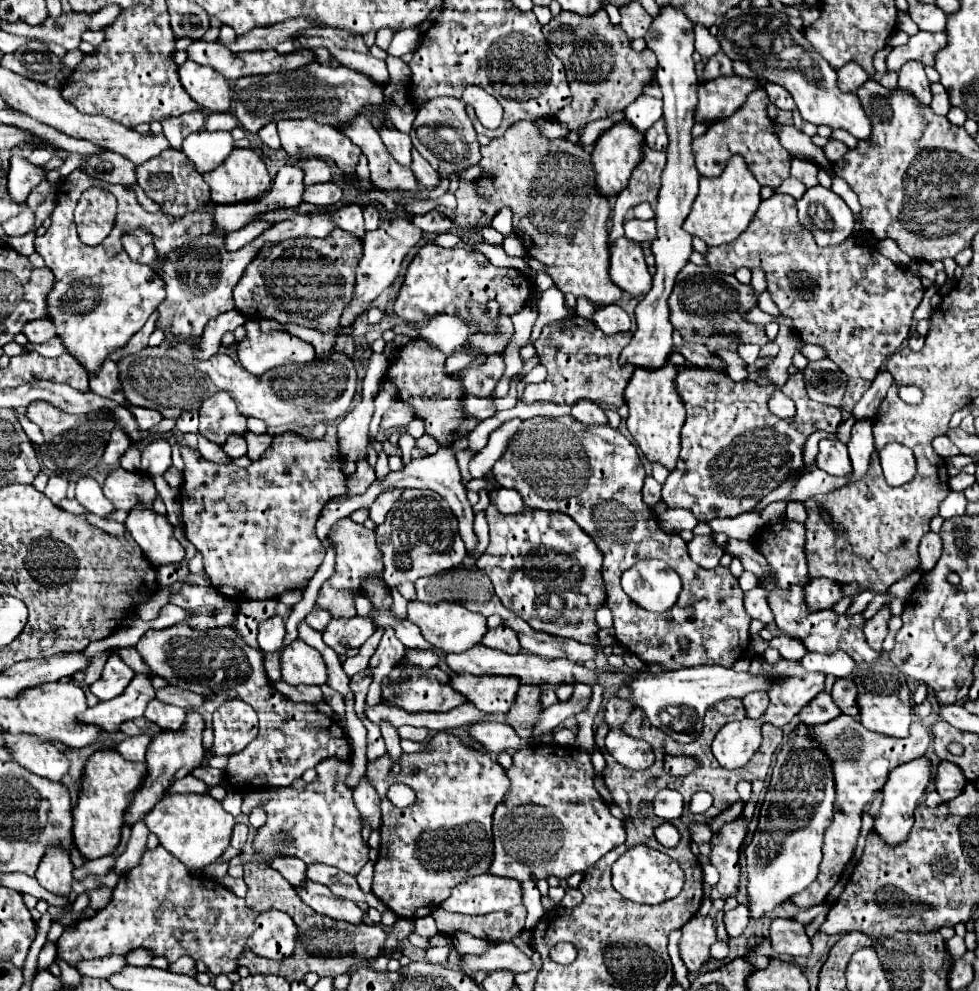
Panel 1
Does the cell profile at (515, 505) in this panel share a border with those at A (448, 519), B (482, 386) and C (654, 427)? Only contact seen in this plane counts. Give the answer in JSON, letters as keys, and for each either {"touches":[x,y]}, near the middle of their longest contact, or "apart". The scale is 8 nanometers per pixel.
{"A":"apart","B":"apart","C":"apart"}

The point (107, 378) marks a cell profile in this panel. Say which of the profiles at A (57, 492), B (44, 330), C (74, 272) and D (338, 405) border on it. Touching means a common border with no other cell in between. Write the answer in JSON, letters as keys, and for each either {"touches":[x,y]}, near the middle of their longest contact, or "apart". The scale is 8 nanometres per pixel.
{"A":"apart","B":"apart","C":{"touches":[100,369]},"D":{"touches":[121,383]}}

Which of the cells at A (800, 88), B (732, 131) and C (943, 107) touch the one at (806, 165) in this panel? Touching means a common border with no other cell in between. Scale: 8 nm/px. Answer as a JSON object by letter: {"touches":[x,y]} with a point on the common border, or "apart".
{"A":"apart","B":{"touches":[790,166]},"C":"apart"}

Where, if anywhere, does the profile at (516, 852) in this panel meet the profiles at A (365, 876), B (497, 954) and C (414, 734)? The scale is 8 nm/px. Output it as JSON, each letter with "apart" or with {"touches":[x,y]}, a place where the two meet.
{"A":"apart","B":"apart","C":"apart"}

